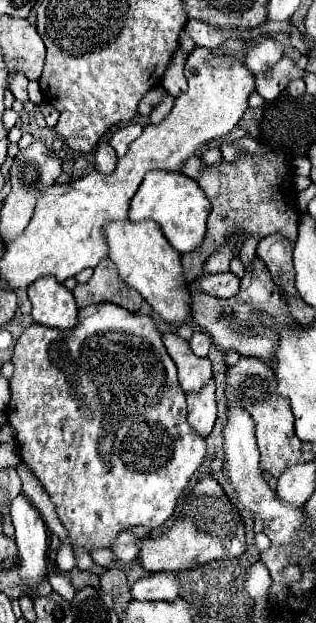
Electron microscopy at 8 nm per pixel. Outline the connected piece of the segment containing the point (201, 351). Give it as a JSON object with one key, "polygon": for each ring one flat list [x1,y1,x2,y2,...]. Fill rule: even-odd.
{"polygon":[[196,331,190,339,190,347,192,347,194,355,198,355,198,357,206,357,210,345,212,345,212,341,210,341,208,333,204,333,204,331]]}

